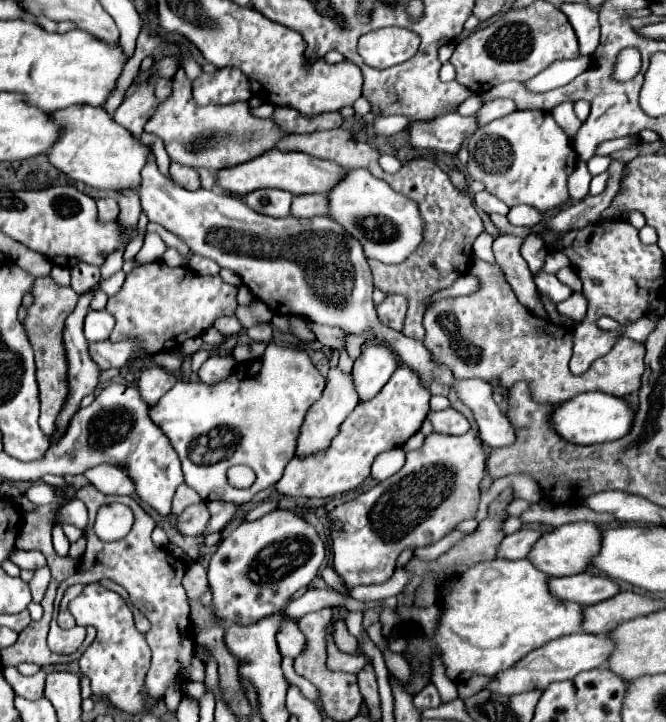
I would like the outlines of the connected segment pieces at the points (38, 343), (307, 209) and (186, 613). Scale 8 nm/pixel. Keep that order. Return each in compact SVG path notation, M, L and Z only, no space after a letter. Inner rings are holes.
M44 276L44 278L36 278L32 286L32 296L34 296L34 302L28 308L22 326L34 348L34 358L36 358L36 380L40 388L40 428L46 432L46 436L52 436L56 414L62 410L64 398L68 394L62 328L64 328L66 316L74 310L78 302L78 294L72 288L62 288L54 284L48 276Z
M300 194L292 198L290 216L294 218L314 218L328 212L328 198L324 194Z
M86 486L76 492L76 498L80 498L88 506L88 512L90 512L90 526L86 532L88 546L86 546L86 552L80 560L76 574L72 578L68 578L68 582L58 586L54 608L58 610L62 592L70 584L78 584L78 582L90 584L90 582L96 582L102 578L110 578L116 584L120 584L130 594L130 602L134 604L134 608L138 608L150 620L152 628L146 632L146 642L152 648L152 666L146 674L146 694L152 698L162 698L164 690L168 688L168 684L172 680L184 682L188 678L188 666L190 666L190 658L194 654L194 636L190 630L192 628L190 606L188 606L186 592L182 588L182 576L184 576L186 566L182 566L182 570L176 570L176 566L174 566L176 560L168 552L164 552L152 544L150 534L152 534L156 522L130 496L106 496L106 494L98 492L94 486ZM112 502L122 502L132 508L134 526L126 538L116 540L116 542L104 542L94 534L92 524L94 524L94 518L96 518L96 512L100 510L100 506L106 506Z

